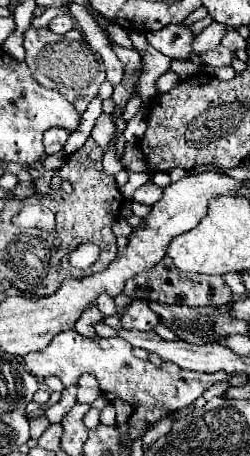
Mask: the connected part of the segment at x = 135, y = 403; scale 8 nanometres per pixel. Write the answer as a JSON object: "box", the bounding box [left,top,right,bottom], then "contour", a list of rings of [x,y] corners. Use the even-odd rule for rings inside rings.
{"box":[23,331,223,439],"contour":[[[63,331],[55,335],[49,347],[45,347],[41,352],[35,351],[35,353],[25,355],[23,361],[29,373],[44,379],[47,375],[57,375],[63,381],[65,388],[77,385],[82,374],[93,373],[99,381],[103,395],[117,409],[117,427],[123,433],[129,433],[131,439],[137,439],[141,433],[149,429],[151,423],[159,421],[161,417],[191,405],[213,383],[223,381],[223,373],[211,373],[211,375],[195,373],[195,371],[179,369],[175,363],[163,363],[161,367],[155,367],[148,360],[136,358],[132,350],[130,343],[120,337],[89,339],[89,337],[79,335],[77,331]],[[63,353],[69,353],[67,361],[63,361]],[[171,405],[173,409],[165,409]]]}

